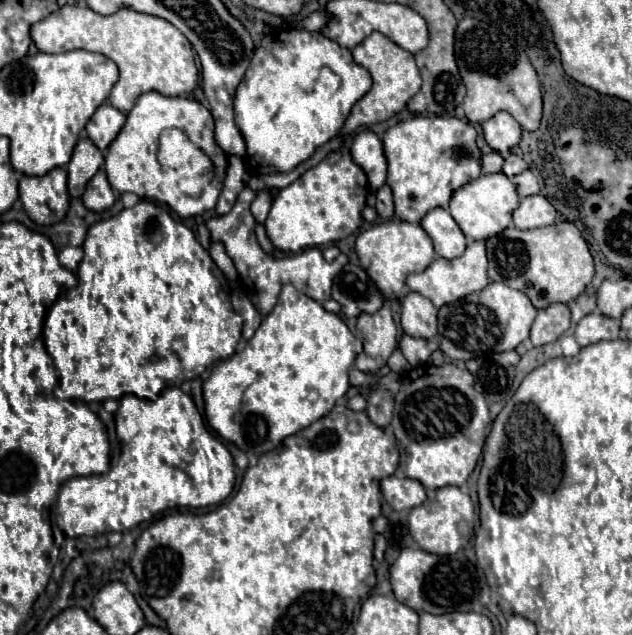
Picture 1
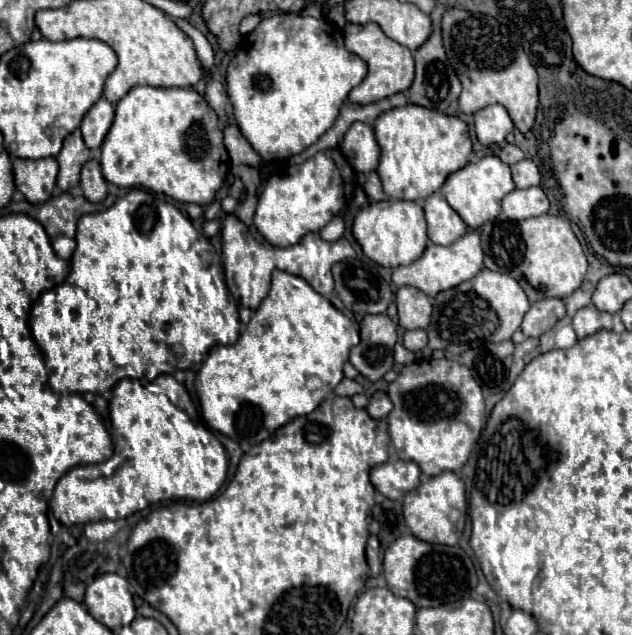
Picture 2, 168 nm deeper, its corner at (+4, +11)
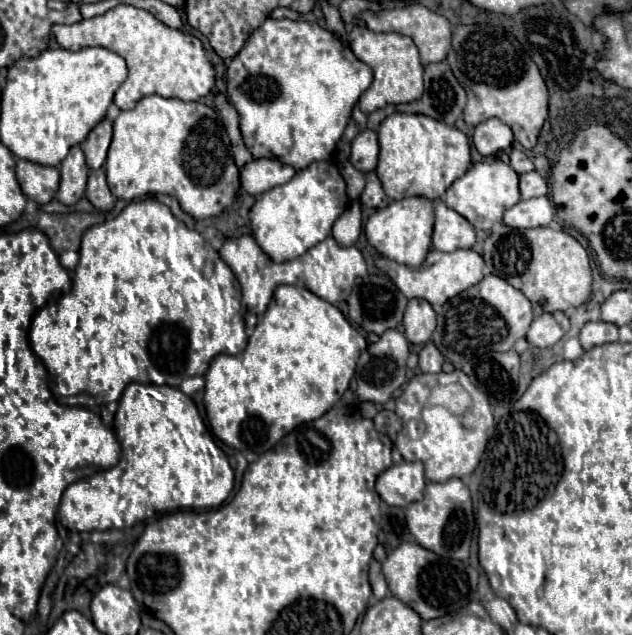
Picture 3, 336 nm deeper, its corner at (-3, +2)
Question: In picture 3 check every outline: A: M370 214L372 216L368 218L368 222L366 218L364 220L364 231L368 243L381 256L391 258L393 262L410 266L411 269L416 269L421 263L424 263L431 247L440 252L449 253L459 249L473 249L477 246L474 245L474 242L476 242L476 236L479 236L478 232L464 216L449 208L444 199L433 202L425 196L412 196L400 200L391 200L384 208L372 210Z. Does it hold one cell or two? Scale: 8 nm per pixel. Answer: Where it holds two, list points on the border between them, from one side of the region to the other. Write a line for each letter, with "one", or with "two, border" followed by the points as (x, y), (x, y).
A: two, border (434, 202), (434, 222), (430, 238), (432, 246)

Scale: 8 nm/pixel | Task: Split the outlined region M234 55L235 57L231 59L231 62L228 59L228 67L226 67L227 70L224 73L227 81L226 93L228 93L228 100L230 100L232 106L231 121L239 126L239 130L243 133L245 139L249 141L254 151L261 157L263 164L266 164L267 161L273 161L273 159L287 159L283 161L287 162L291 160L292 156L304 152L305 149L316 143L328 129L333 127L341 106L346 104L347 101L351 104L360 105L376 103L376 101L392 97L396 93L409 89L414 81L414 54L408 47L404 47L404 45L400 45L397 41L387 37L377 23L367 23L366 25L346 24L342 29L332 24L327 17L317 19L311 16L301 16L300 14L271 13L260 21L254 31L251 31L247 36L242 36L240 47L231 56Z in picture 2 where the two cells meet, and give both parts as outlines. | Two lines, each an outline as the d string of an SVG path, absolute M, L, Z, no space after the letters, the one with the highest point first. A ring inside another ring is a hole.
M268 14L254 31L242 36L240 47L231 56L234 55L231 62L228 59L224 73L226 93L232 106L231 121L239 126L263 164L273 159L287 159L283 161L287 162L316 143L333 127L349 92L361 84L368 72L365 61L350 53L344 45L343 29L332 24L327 17L317 19L300 14Z
M367 23L366 25L346 24L343 32L344 45L346 45L347 50L358 55L368 66L365 79L349 92L348 102L368 105L409 89L414 81L415 65L414 54L408 47L404 47L404 45L400 45L397 41L387 37L377 23Z

